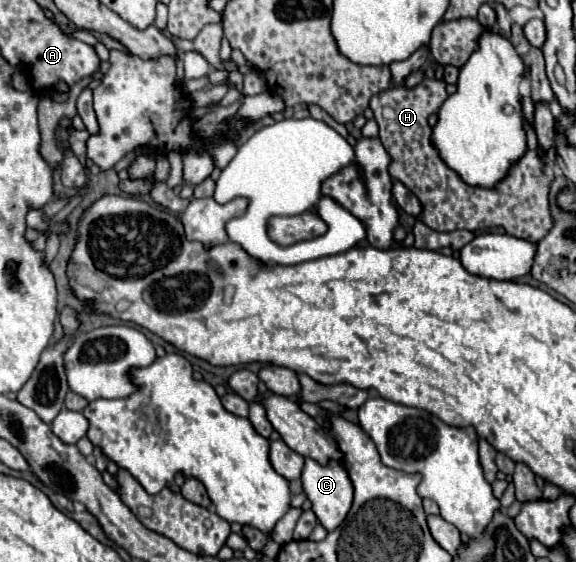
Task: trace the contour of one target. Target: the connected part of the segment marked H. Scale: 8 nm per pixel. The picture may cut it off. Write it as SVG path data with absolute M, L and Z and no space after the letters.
M424 79L414 89L394 85L370 99L370 109L374 111L374 119L380 127L380 141L392 159L388 167L390 177L404 183L420 199L422 211L416 219L434 231L482 231L502 227L514 237L538 243L540 237L546 237L548 229L554 225L548 193L554 181L556 147L548 149L548 153L540 157L536 153L536 133L524 119L528 153L524 153L524 157L512 165L508 177L504 177L504 181L498 181L492 189L472 187L464 183L456 171L444 165L438 149L432 145L432 129L428 125L428 117L432 113L438 113L446 97L448 93L442 79Z

